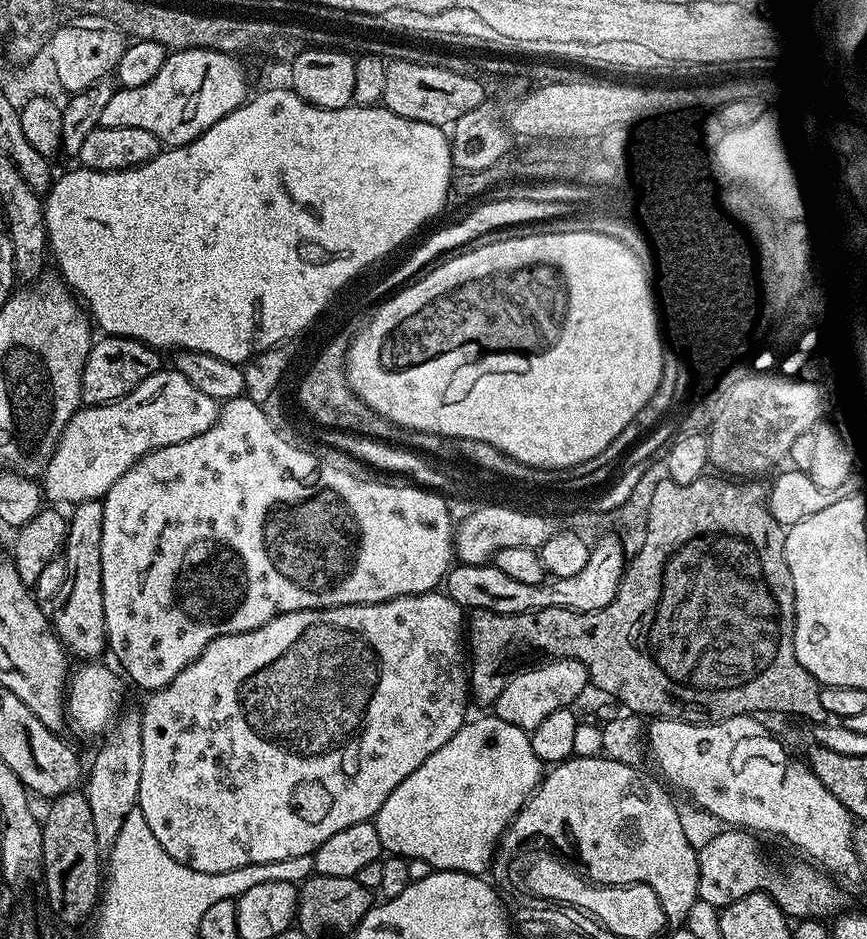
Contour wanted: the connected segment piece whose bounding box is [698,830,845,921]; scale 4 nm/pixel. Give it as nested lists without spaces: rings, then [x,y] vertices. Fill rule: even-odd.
[[[720,830],[716,837],[703,849],[699,849],[700,881],[698,897],[715,910],[722,910],[736,900],[746,898],[751,892],[765,891],[784,915],[797,921],[813,918],[832,918],[845,907],[845,889],[826,872],[817,870],[811,863],[792,864],[783,876],[776,868],[760,864],[760,848],[756,845],[757,837],[743,830]]]

